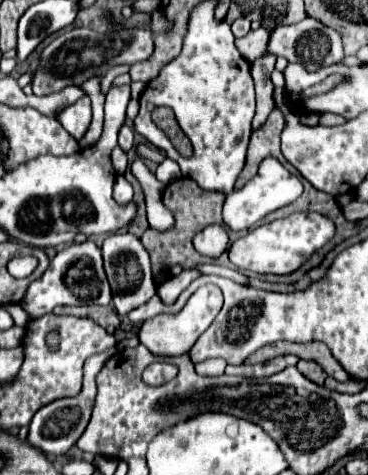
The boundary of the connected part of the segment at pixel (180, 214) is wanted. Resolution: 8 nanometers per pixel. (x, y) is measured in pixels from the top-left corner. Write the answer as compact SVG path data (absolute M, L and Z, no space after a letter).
M177 179L173 185L169 185L163 193L163 203L167 209L173 211L175 215L175 227L167 233L159 233L159 231L145 231L143 235L143 245L145 249L149 251L151 255L151 261L153 261L153 271L159 271L159 267L163 263L167 265L177 265L181 263L183 269L189 269L189 267L197 267L197 265L203 265L203 263L221 263L223 259L211 259L211 257L205 257L201 253L195 251L193 247L193 237L195 233L203 231L209 223L221 223L221 209L223 209L223 199L225 195L219 193L219 191L205 191L201 189L193 179Z

